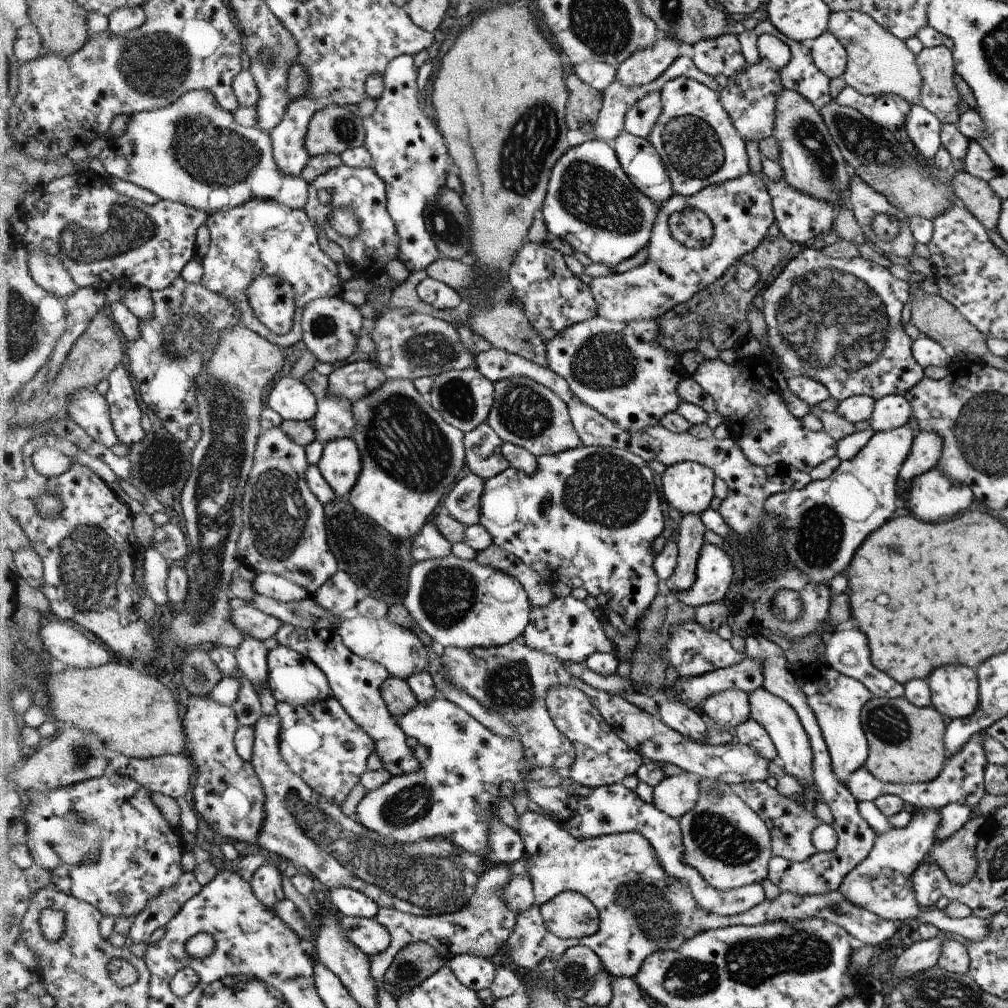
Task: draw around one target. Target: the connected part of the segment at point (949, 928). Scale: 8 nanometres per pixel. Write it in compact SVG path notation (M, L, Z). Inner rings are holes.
M859 801L857 809L859 810L860 816L862 816L862 818L864 818L864 820L866 820L866 822L876 831L877 837L869 855L848 872L837 888L848 902L865 908L889 921L897 921L900 919L901 921L909 922L913 927L919 923L933 924L936 928L939 928L940 931L952 934L953 938L961 939L965 942L981 941L983 937L987 936L991 931L990 919L981 919L975 917L973 914L963 919L953 919L948 917L941 909L926 911L920 910L918 907L919 903L916 896L916 890L913 886L912 876L915 870L918 869L920 864L925 860L926 856L928 856L931 848L934 846L934 842L936 842L935 832L936 829L938 829L939 822L942 821L942 815L939 811L930 809L927 811L922 810L919 813L914 812L911 821L905 827L896 828L882 816L878 807L873 804L873 801Z

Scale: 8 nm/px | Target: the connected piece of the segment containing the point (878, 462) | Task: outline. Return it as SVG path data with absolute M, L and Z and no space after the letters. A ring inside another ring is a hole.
M908 423L892 430L875 432L854 458L841 461L838 468L828 478L811 480L804 488L798 490L776 493L765 502L766 512L772 517L782 517L785 520L780 526L785 538L782 546L787 552L786 556L797 569L804 571L811 581L828 583L836 574L840 572L846 574L852 557L866 537L891 519L894 511L900 506L899 474L915 441L914 432Z

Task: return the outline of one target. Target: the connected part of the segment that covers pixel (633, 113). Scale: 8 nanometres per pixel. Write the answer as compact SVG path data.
M648 93L627 110L624 130L637 137L648 138L662 109L661 93Z

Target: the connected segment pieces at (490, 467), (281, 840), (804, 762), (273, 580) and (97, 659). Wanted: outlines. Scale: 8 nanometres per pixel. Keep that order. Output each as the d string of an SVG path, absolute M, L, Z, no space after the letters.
M484 421L474 430L465 432L468 468L484 481L504 472L509 462L501 451L503 440L496 431Z
M266 688L261 689L261 693L258 695L261 702L262 716L260 720L254 725L255 730L255 743L253 746L253 755L252 755L252 766L256 771L260 782L262 783L263 789L265 790L265 819L262 825L262 828L259 832L258 844L274 854L279 854L286 859L292 860L296 865L304 866L308 868L308 872L312 874L313 878L318 878L324 886L328 889L338 889L339 887L350 887L354 890L362 892L373 900L379 907L392 907L400 912L413 914L416 916L434 916L449 912L454 912L455 909L459 909L466 901L468 897L471 897L471 892L475 882L478 880L478 877L487 869L487 866L482 862L480 855L473 855L467 853L465 850L462 850L460 847L454 846L448 839L436 838L436 839L426 839L417 843L398 843L394 839L387 839L376 832L371 831L369 828L362 826L356 819L352 816L347 816L342 813L340 809L341 805L337 802L330 801L327 798L324 798L323 795L316 792L314 788L309 787L307 783L303 781L303 778L300 778L300 775L294 774L291 767L287 765L287 761L283 758L283 755L280 754L279 747L279 734L281 733L282 727L280 726L279 713L276 710L277 700L273 697L271 690Z
M763 686L749 693L748 698L751 708L750 717L768 732L768 736L772 739L777 750L777 761L782 764L784 772L798 778L803 784L803 792L800 795L806 795L810 798L813 803L811 811L814 812L816 799L818 793L820 793L813 782L812 761L814 761L814 751L811 749L810 736L799 718L799 713L791 703L778 695L772 694Z
M258 573L251 582L255 593L277 601L299 601L310 597L306 588L272 573Z
M44 622L42 638L47 656L61 660L68 667L81 669L100 668L116 658L109 646L94 637L84 634L68 622Z

